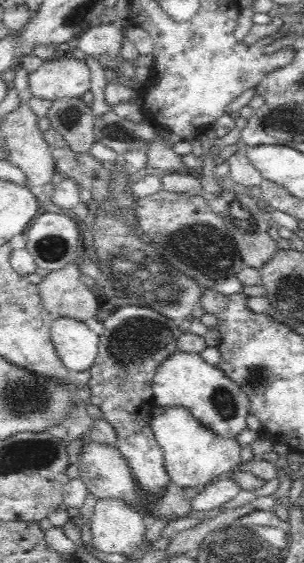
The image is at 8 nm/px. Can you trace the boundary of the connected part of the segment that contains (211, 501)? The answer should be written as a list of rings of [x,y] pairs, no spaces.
[[[220,476],[191,502],[191,511],[205,512],[232,501],[243,489],[234,479]]]

